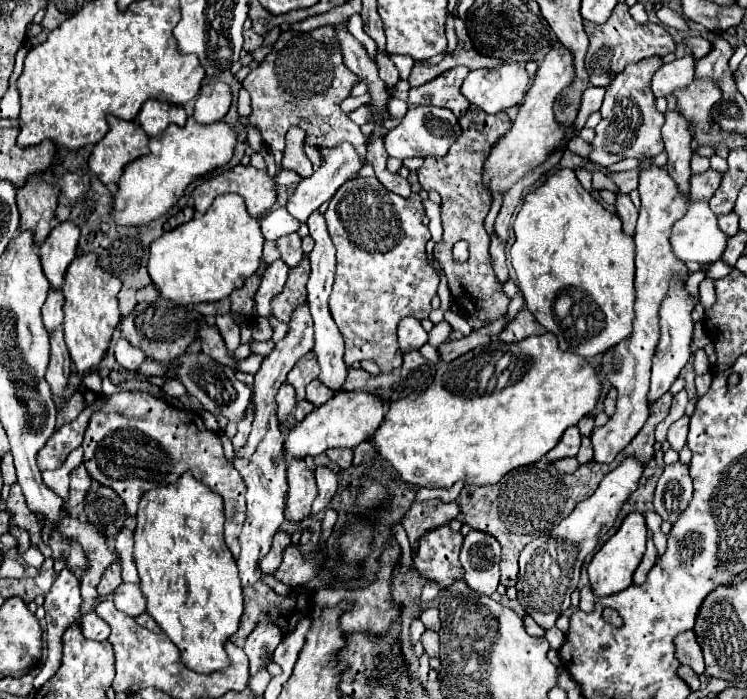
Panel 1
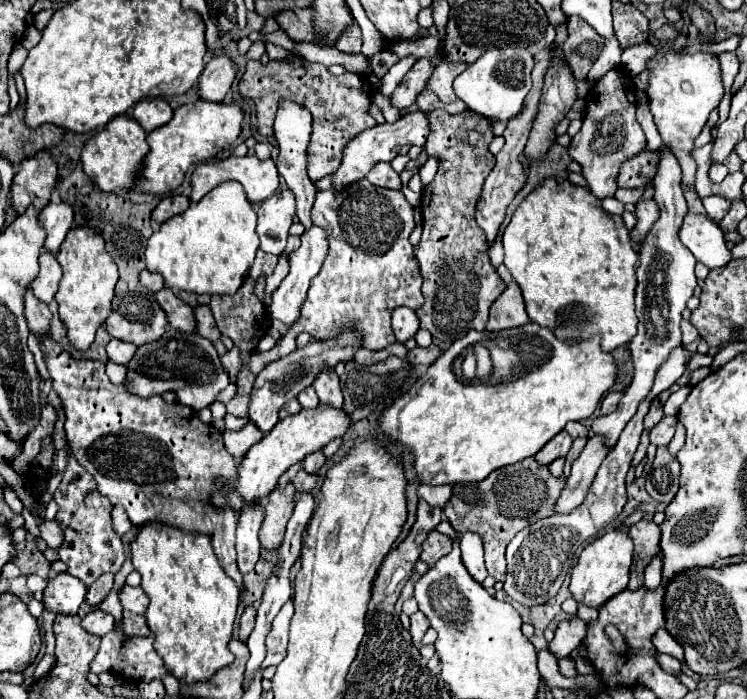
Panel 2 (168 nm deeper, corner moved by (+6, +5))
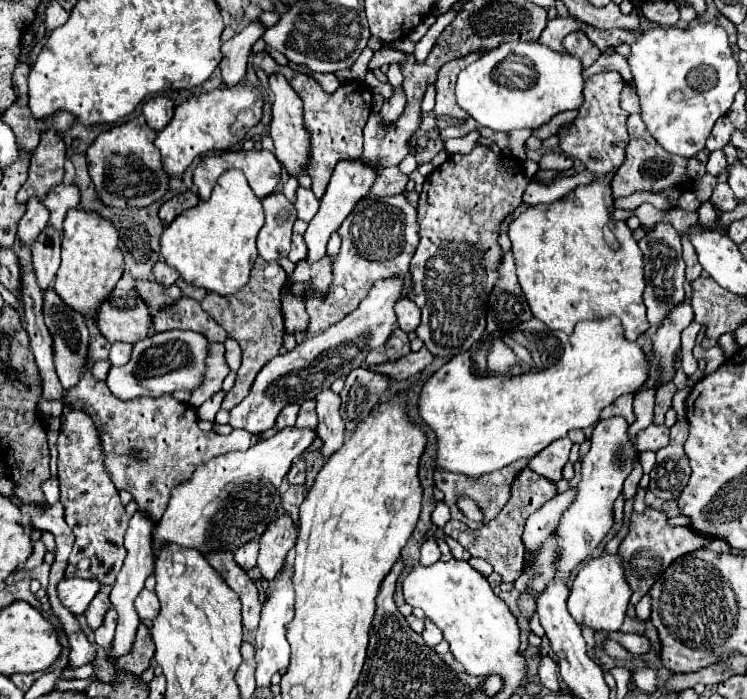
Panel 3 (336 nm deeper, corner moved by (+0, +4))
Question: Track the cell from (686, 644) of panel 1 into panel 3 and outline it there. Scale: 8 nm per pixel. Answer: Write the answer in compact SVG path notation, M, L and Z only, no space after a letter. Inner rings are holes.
M618 630L618 632L608 632L608 638L616 640L618 644L622 644L626 650L630 650L634 654L646 654L652 648L652 642L640 634L626 634L626 632Z

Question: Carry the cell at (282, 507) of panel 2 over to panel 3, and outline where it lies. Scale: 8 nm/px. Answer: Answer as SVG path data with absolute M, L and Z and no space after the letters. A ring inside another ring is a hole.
M288 512L284 516L274 518L266 532L260 536L260 556L258 556L258 568L262 570L262 578L268 582L282 570L286 554L296 544L296 526Z

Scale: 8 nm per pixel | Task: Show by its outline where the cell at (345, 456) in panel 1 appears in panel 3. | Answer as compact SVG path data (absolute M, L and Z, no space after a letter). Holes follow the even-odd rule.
M298 460L298 462L290 468L288 482L290 482L290 484L304 484L304 482L306 482L306 462L304 462L304 460Z

